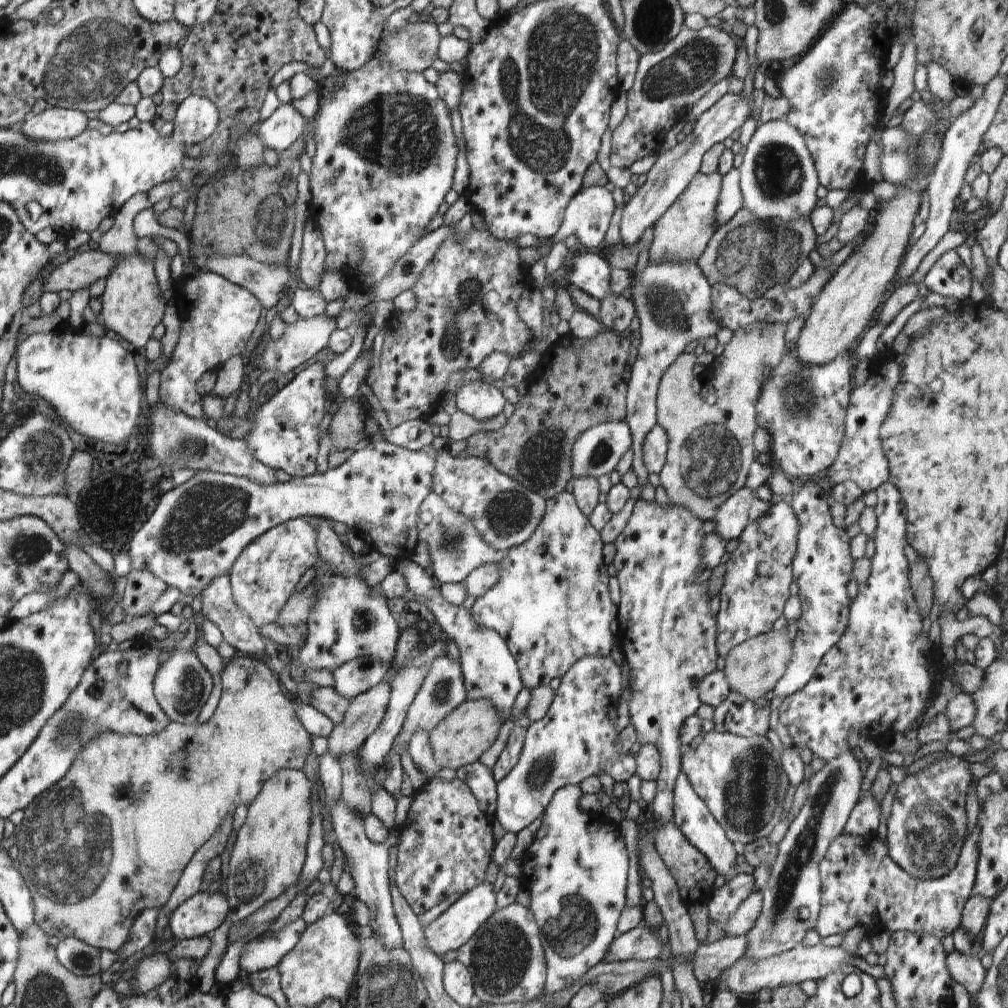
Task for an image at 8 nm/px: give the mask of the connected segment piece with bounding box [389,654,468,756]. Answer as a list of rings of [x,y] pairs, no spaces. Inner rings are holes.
[[[447,654],[438,656],[434,660],[430,672],[428,672],[425,684],[422,685],[417,697],[414,698],[414,702],[410,704],[404,729],[401,731],[401,735],[397,737],[397,741],[393,743],[393,749],[390,750],[389,756],[392,754],[401,756],[408,750],[408,742],[411,742],[414,732],[418,732],[418,730],[430,732],[430,730],[436,729],[446,717],[449,717],[458,706],[462,705],[462,702],[467,700],[468,692],[465,690],[464,675],[460,663],[449,658]]]

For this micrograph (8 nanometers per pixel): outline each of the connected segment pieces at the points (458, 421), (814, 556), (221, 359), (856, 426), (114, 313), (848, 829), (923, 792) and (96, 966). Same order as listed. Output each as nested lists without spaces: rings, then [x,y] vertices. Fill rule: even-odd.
[[[457,411],[451,417],[448,425],[450,429],[449,441],[461,442],[476,432],[500,430],[506,422],[507,419],[503,412],[494,418],[488,418],[488,420],[476,420],[464,412]]]
[[[815,483],[805,485],[792,494],[790,504],[796,514],[800,532],[796,556],[792,562],[794,582],[798,583],[802,615],[798,622],[799,635],[793,642],[794,652],[782,679],[773,688],[782,699],[799,692],[814,677],[822,658],[841,640],[849,620],[850,599],[847,586],[854,570],[850,537],[846,529],[837,528],[832,522],[827,494]]]
[[[211,271],[194,276],[182,274],[175,289],[173,300],[180,318],[180,333],[170,362],[161,372],[160,404],[190,418],[204,419],[202,396],[196,392],[198,378],[212,368],[224,366],[232,356],[242,354],[260,318],[262,304],[246,288]]]
[[[887,348],[884,352],[878,352],[869,361],[869,367],[870,377],[868,380],[851,393],[842,445],[836,460],[828,470],[834,484],[838,485],[844,481],[852,480],[864,490],[864,493],[876,491],[890,478],[886,454],[884,454],[884,448],[880,442],[880,428],[890,412],[894,390],[900,382],[900,374],[902,374],[902,362],[892,348]]]
[[[137,193],[130,198],[114,216],[112,228],[103,234],[99,243],[99,251],[118,258],[113,273],[106,281],[104,294],[99,297],[102,300],[100,322],[107,330],[114,330],[118,336],[122,336],[134,346],[134,349],[145,349],[154,326],[165,317],[164,308],[166,308],[158,290],[158,280],[152,268],[154,264],[152,260],[144,260],[140,252],[136,252],[136,236],[132,230],[132,220],[136,218],[136,214],[149,206],[146,193]]]
[[[868,791],[854,806],[843,833],[850,834],[850,836],[870,834],[880,826],[880,818],[881,806],[876,804],[876,800],[872,798],[872,794]]]
[[[945,752],[933,764],[906,775],[894,794],[888,816],[886,846],[888,856],[912,878],[942,878],[955,868],[964,846],[967,830],[966,797],[973,781],[971,764]]]
[[[75,937],[64,938],[60,941],[57,958],[62,966],[73,974],[90,977],[101,974],[100,950],[89,946],[86,942]]]

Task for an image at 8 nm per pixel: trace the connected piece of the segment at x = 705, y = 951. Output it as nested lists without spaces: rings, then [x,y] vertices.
[[[744,935],[725,936],[709,944],[699,944],[692,958],[693,974],[698,983],[704,985],[721,976],[726,968],[744,956],[746,942],[747,936]]]

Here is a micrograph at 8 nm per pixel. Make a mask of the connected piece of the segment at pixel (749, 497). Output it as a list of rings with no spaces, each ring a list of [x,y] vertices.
[[[767,483],[759,486],[756,490],[746,487],[738,490],[716,512],[713,519],[714,528],[716,528],[714,533],[726,541],[741,538],[742,532],[746,530],[746,526],[750,522],[748,518],[750,506],[754,500],[758,499],[763,502],[775,500]]]

